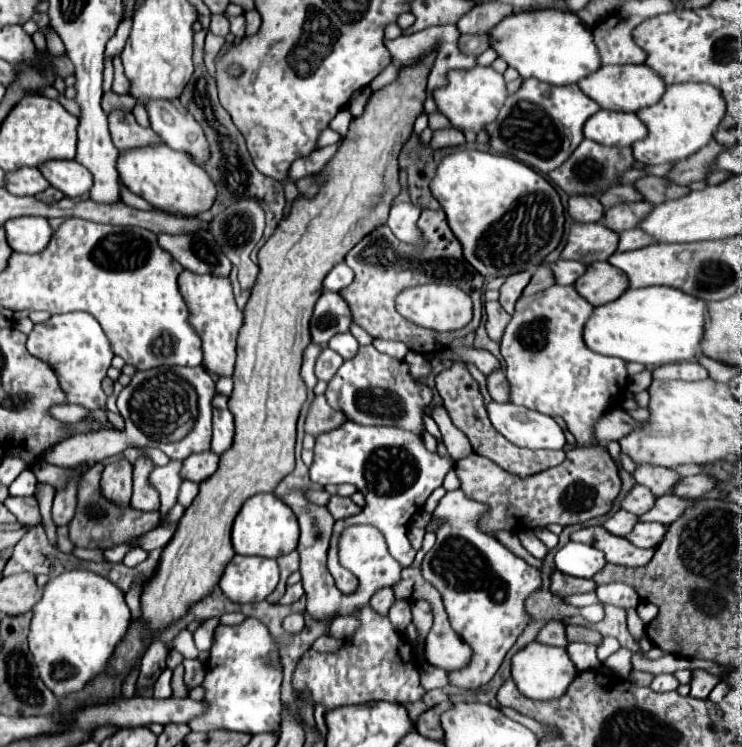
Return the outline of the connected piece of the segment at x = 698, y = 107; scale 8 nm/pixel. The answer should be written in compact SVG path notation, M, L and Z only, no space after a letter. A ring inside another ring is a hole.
M674 83L668 85L662 99L650 107L636 111L638 119L646 125L648 135L634 143L634 157L644 165L660 165L668 161L682 161L694 151L702 149L714 139L714 131L722 121L726 107L716 87L706 83Z

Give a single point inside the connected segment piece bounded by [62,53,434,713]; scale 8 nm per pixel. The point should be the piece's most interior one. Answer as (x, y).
(357, 187)

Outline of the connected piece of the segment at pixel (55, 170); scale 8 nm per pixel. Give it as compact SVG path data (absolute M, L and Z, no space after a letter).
M52 159L52 161L44 161L38 169L44 175L44 179L54 189L62 191L66 197L80 197L82 193L90 191L92 175L78 161Z

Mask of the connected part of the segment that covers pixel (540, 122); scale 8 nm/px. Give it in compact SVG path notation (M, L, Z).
M526 79L522 87L504 101L498 117L488 123L484 131L496 153L522 161L540 173L550 173L580 145L584 139L582 127L598 109L600 107L586 97L578 85L550 85L538 79Z

